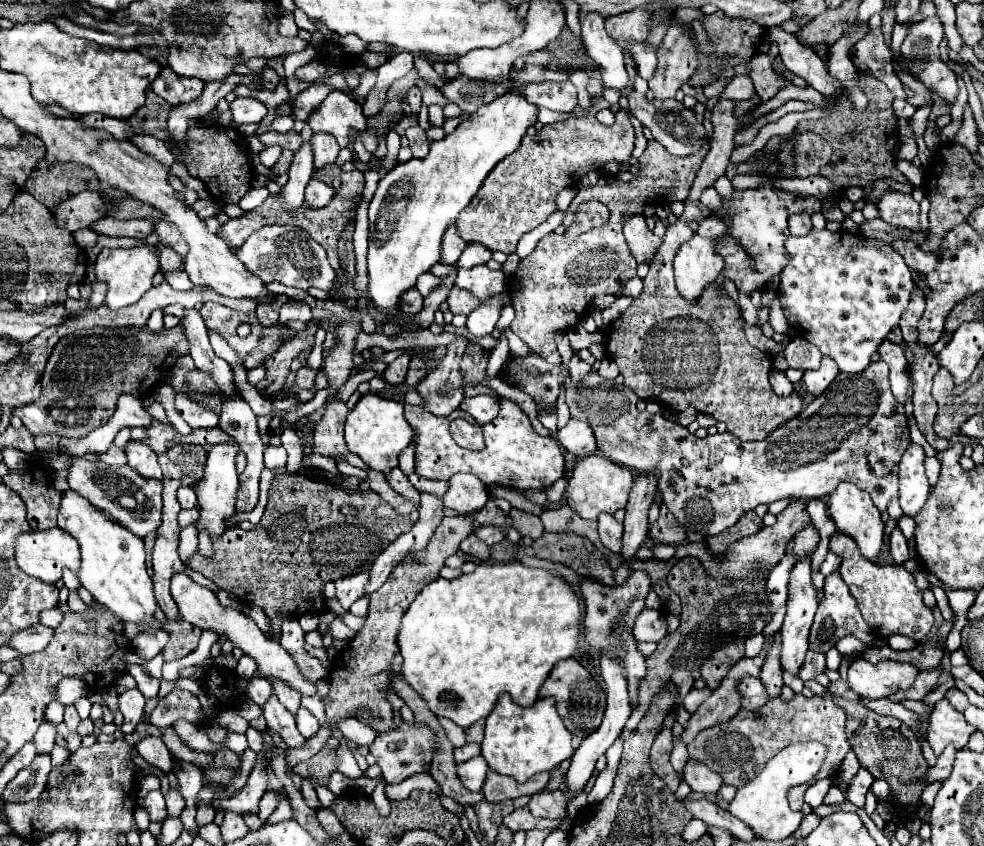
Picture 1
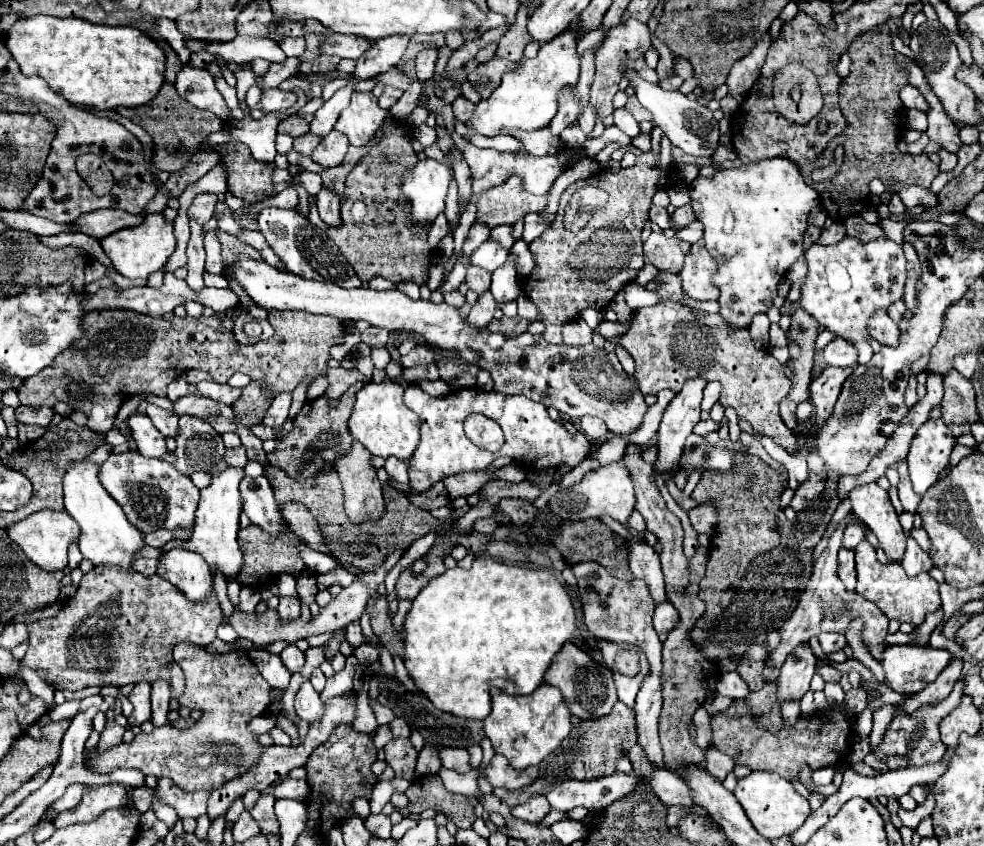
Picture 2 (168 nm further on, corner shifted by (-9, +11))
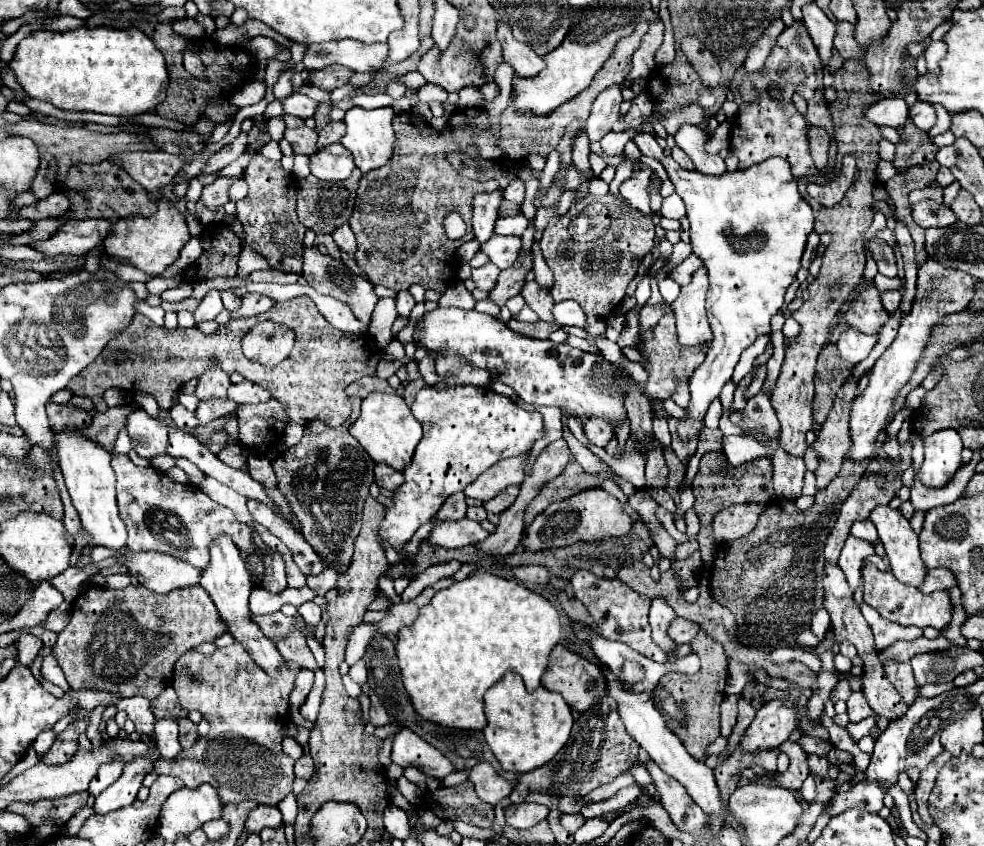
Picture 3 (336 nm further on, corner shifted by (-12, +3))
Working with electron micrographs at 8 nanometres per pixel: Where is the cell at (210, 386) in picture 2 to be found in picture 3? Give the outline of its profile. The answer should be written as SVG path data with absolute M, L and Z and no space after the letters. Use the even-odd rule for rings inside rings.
M242 381L240 385L230 385L228 389L228 397L236 403L262 403L270 399L270 393L266 393L266 389L262 389L260 385L254 385L252 381Z

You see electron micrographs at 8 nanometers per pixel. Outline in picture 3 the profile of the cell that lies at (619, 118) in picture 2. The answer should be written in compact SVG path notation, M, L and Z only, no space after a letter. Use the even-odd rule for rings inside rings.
M650 133L636 135L634 143L640 147L642 155L652 157L664 165L670 181L676 187L676 193L682 197L690 221L692 251L702 259L710 279L706 311L708 311L708 321L714 339L708 345L704 363L690 377L692 399L688 405L688 417L680 421L678 427L678 435L682 439L690 439L692 435L700 433L700 429L704 427L706 409L720 395L724 383L732 377L734 365L738 363L742 351L748 349L760 335L770 333L770 317L778 313L780 307L784 305L786 289L792 285L800 269L806 237L814 229L814 215L812 215L812 207L798 193L798 183L790 173L790 165L782 157L770 157L766 163L758 163L746 171L734 171L716 177L716 175L702 175L700 171L682 169L670 155L664 155L664 149L656 143L654 135Z

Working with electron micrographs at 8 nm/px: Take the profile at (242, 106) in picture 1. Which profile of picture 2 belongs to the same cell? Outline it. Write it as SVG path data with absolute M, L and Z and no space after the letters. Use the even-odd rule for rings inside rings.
M265 89L263 95L261 95L261 105L263 105L263 111L269 113L269 111L281 111L281 109L287 109L291 107L293 103L297 101L295 93L283 93L281 89Z

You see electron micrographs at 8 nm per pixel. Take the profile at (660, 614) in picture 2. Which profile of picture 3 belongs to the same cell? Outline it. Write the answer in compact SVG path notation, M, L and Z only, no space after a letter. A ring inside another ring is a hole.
M676 617L674 623L672 623L670 629L668 629L668 635L670 635L676 643L690 643L690 641L698 635L698 629L700 629L698 623L692 623L692 621L686 621L686 619L682 619L682 617Z

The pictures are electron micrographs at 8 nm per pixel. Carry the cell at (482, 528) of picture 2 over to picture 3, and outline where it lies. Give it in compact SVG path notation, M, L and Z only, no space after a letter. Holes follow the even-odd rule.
M470 519L460 521L434 521L434 529L426 537L430 547L458 549L464 545L476 545L488 537L488 531L480 523Z

